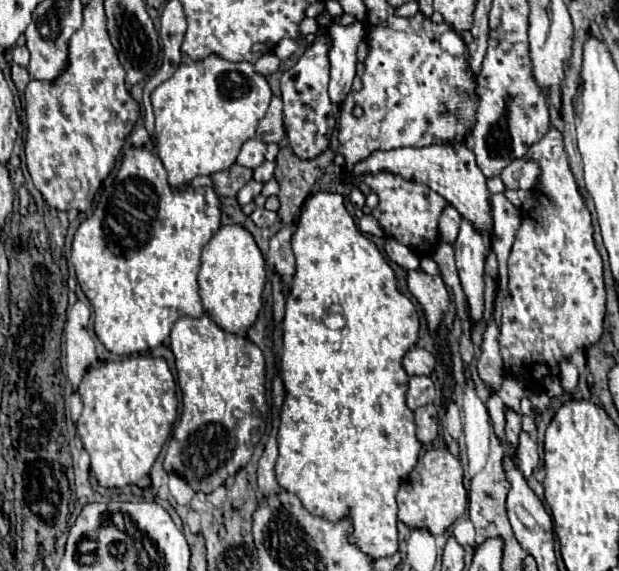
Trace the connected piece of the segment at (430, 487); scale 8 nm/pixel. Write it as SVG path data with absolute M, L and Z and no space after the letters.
M426 450L410 476L400 484L398 520L408 524L410 528L426 528L432 534L444 534L466 512L468 494L462 480L464 470L458 458L454 458L448 450Z

